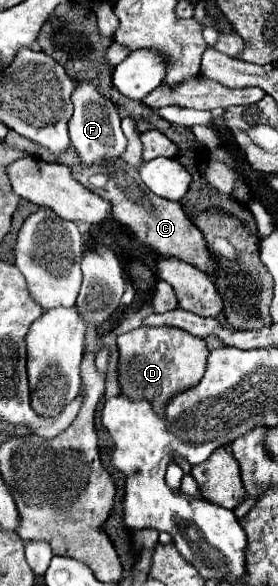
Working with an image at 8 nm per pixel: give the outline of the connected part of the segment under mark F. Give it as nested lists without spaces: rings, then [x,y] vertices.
[[[80,83],[72,95],[74,115],[70,119],[70,139],[82,161],[82,165],[98,165],[102,161],[118,159],[126,151],[126,137],[120,127],[120,115],[116,105],[102,97],[100,91],[90,83]]]

